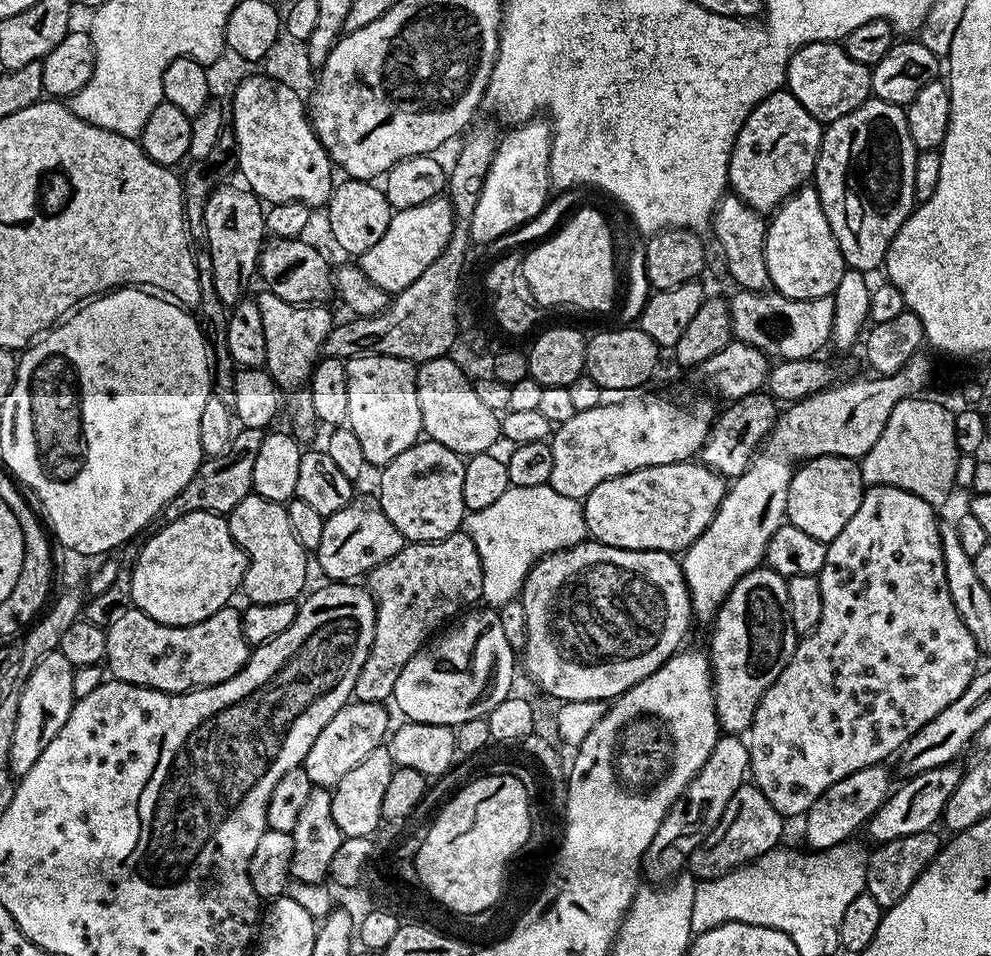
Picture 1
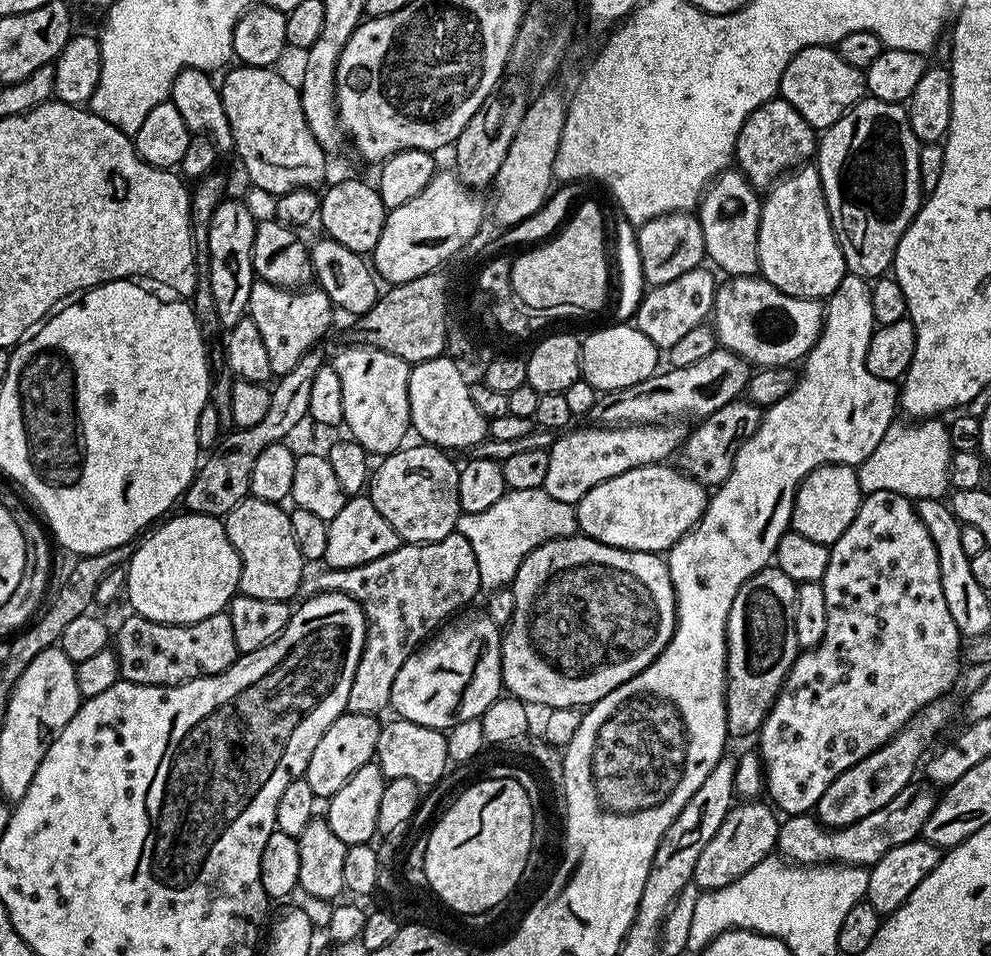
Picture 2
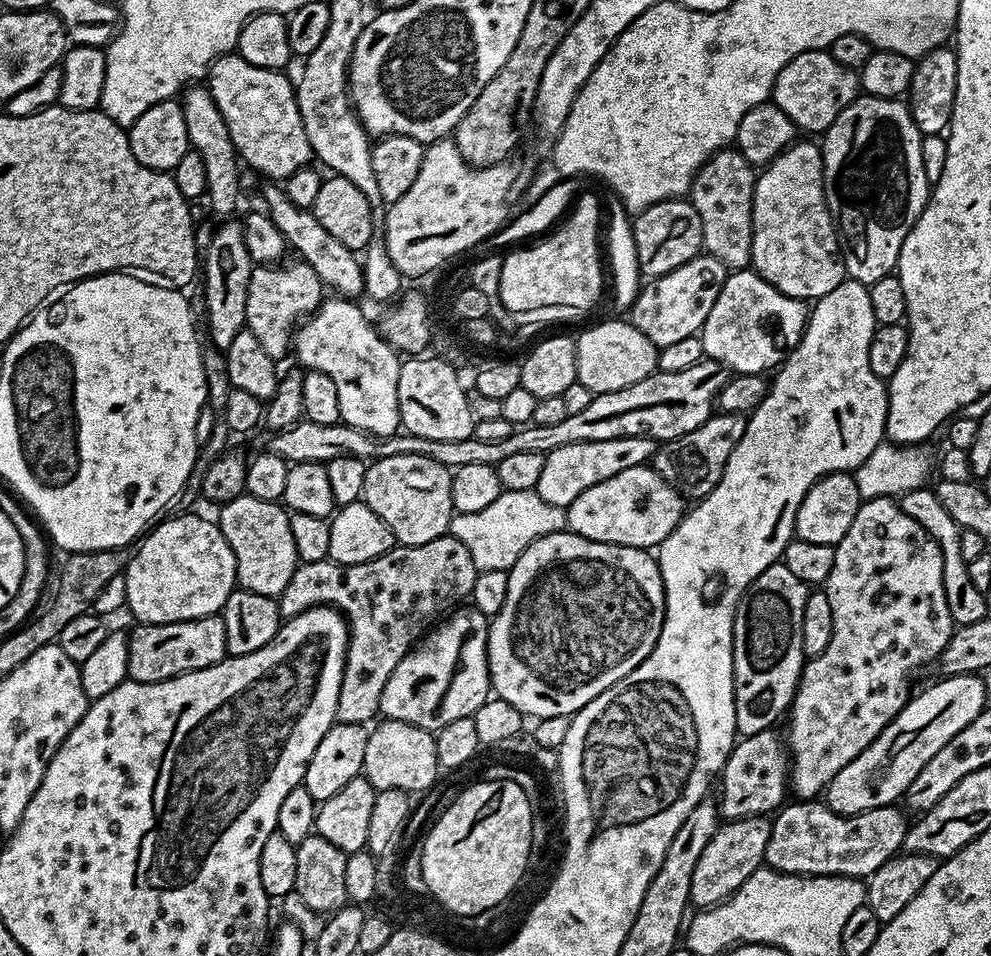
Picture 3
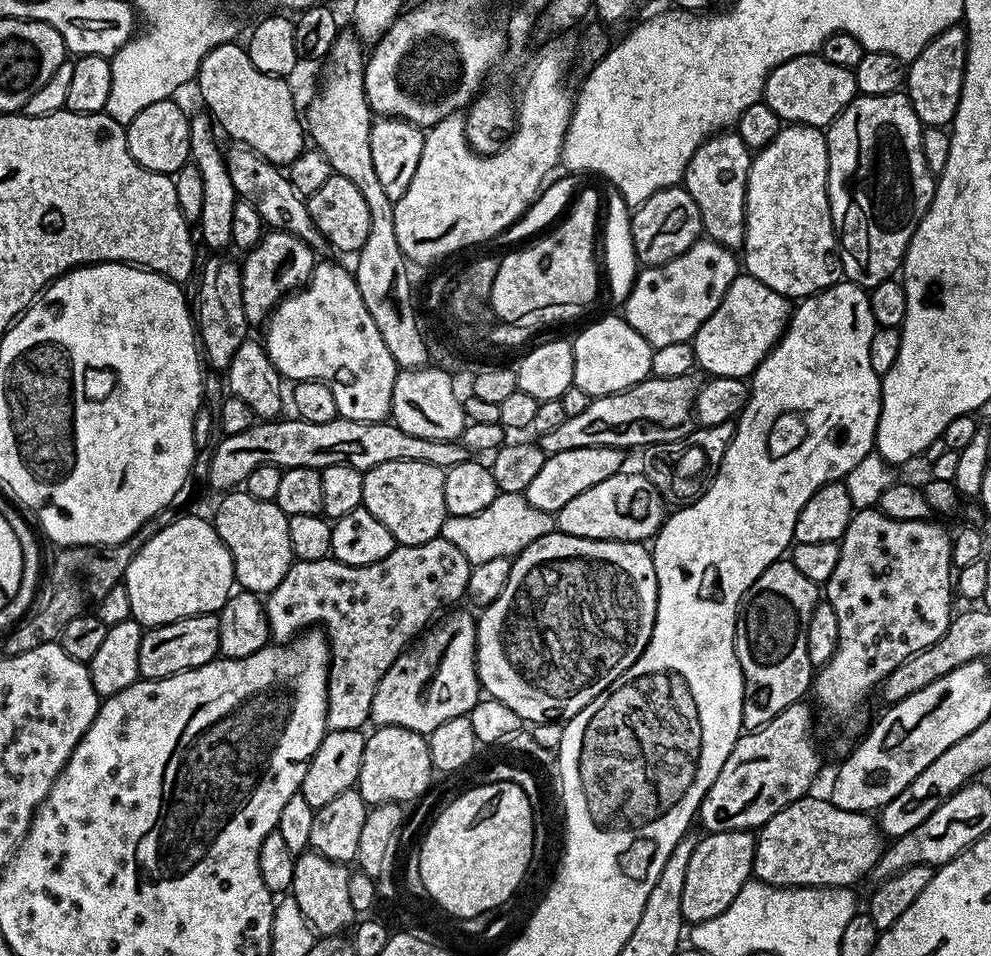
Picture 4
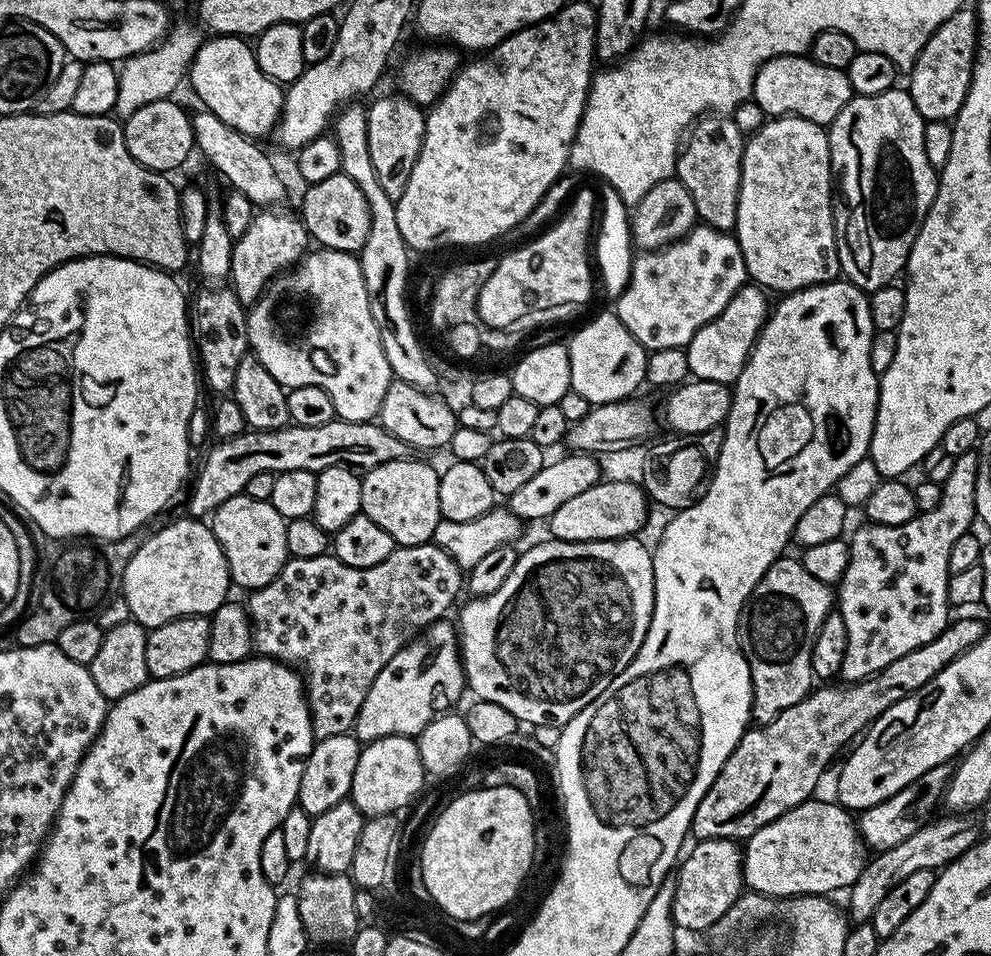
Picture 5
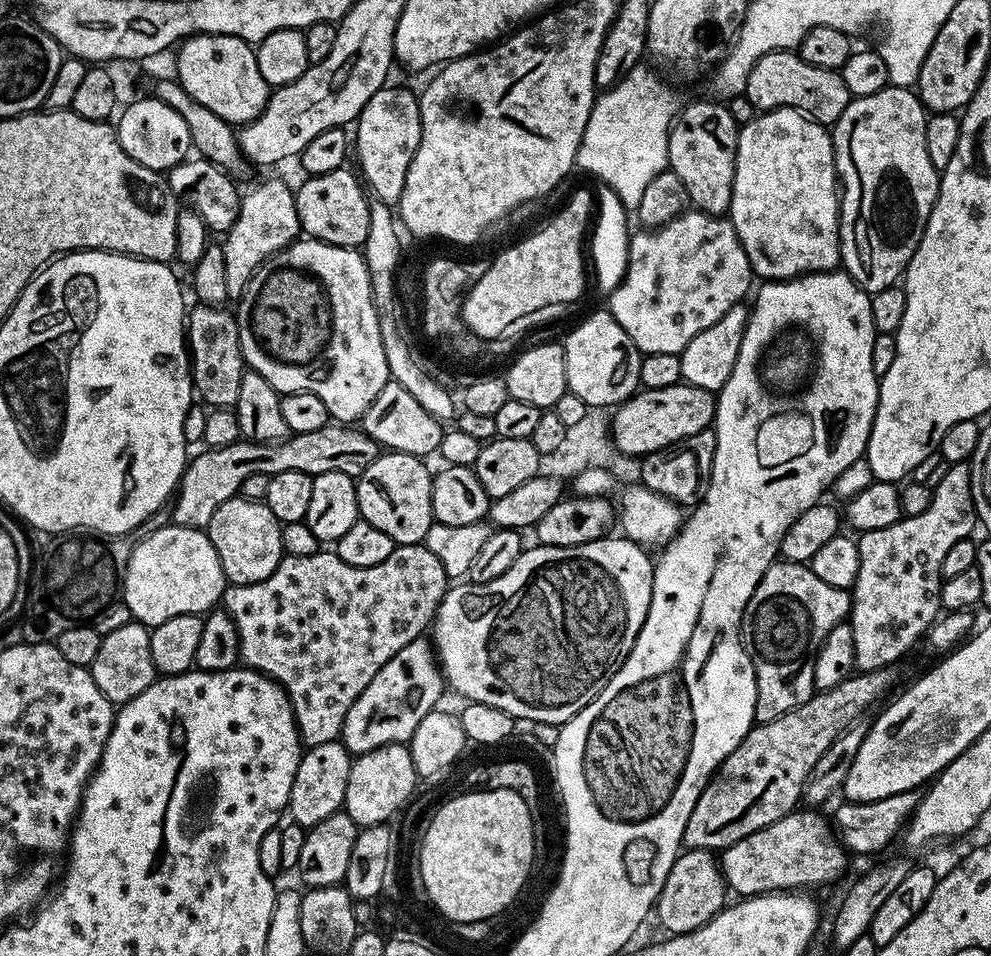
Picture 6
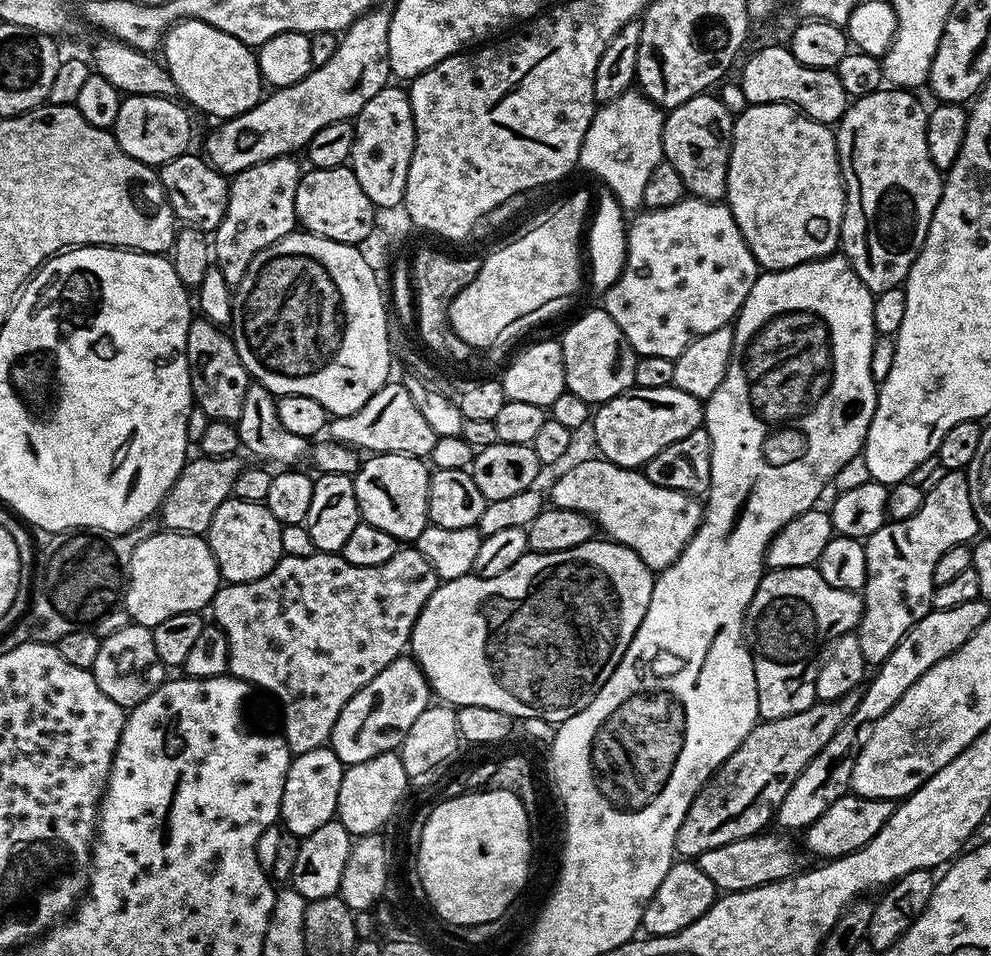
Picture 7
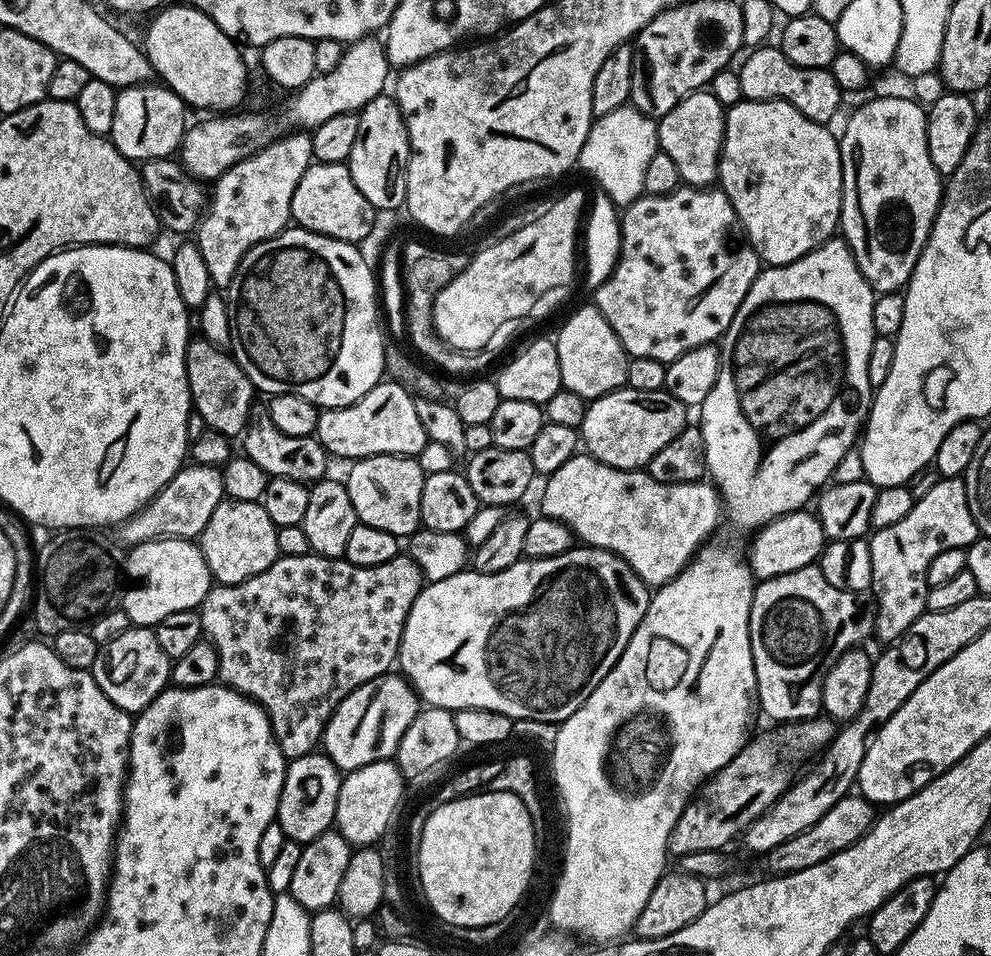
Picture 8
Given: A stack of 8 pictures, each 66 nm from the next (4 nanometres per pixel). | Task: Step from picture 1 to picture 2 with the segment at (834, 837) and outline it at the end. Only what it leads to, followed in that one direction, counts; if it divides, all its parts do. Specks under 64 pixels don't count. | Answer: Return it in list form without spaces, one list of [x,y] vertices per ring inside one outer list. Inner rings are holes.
[[[941,698],[932,704],[928,704],[900,733],[888,744],[882,745],[874,754],[862,758],[850,770],[838,774],[830,786],[826,786],[826,794],[818,798],[814,815],[826,828],[845,828],[858,818],[866,818],[866,814],[874,814],[894,794],[898,794],[908,784],[913,783],[916,772],[916,763],[924,752],[924,747],[931,742],[932,736],[936,736],[952,720],[951,699]]]

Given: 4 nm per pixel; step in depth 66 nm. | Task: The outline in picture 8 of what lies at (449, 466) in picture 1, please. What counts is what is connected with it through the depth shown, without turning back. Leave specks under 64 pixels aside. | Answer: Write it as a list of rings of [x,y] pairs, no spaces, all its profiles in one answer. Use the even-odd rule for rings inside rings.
[[[368,456],[364,460],[355,461],[346,475],[350,502],[354,502],[354,510],[359,523],[366,526],[378,526],[378,530],[386,530],[386,534],[394,534],[398,538],[413,536],[421,527],[420,507],[422,506],[422,482],[425,473],[419,459],[414,456]]]

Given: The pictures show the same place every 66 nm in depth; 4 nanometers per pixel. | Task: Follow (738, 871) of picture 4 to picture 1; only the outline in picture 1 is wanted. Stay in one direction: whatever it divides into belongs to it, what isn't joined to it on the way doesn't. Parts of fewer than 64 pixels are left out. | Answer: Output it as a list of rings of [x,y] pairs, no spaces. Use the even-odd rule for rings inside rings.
[[[745,782],[730,798],[726,810],[722,810],[722,818],[712,827],[710,834],[700,843],[700,849],[692,855],[690,861],[691,875],[700,880],[709,880],[750,864],[760,859],[771,848],[781,843],[780,835],[784,832],[785,817],[780,815],[774,806],[762,794],[762,790],[751,782]]]

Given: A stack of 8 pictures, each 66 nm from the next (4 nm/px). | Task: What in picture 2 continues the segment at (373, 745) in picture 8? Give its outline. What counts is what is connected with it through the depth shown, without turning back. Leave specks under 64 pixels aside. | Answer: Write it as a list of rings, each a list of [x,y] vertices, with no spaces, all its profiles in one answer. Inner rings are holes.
[[[486,614],[463,616],[456,618],[461,620],[445,623],[402,662],[402,670],[398,670],[398,678],[394,678],[390,705],[399,719],[447,730],[458,722],[479,720],[502,695],[501,625]]]

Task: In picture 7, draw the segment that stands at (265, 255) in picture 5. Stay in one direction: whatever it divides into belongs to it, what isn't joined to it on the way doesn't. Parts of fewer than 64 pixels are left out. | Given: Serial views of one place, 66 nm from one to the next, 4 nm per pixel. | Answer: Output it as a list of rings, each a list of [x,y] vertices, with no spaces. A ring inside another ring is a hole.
[[[280,156],[276,160],[250,166],[231,177],[226,214],[210,236],[214,267],[222,270],[222,278],[226,278],[229,286],[242,282],[242,274],[246,274],[246,266],[250,266],[258,250],[266,250],[266,246],[290,235],[297,227],[294,194],[302,168],[294,160]]]

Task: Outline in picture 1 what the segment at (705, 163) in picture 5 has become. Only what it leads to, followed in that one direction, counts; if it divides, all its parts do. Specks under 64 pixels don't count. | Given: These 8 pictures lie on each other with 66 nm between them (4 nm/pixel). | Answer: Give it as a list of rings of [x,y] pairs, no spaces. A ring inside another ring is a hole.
[[[726,194],[720,199],[716,213],[712,216],[710,232],[716,235],[716,244],[724,255],[724,264],[728,267],[728,276],[737,285],[737,289],[746,292],[767,292],[772,288],[770,270],[766,270],[766,220],[761,213],[748,208],[746,202],[735,194]]]

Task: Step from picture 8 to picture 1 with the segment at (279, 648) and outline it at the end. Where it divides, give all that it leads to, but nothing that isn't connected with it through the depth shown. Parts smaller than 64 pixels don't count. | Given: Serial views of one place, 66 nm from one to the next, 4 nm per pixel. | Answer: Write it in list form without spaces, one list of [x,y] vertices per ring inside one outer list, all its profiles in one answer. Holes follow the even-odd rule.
[[[457,530],[439,542],[405,543],[394,558],[368,572],[366,587],[376,602],[374,642],[352,694],[362,702],[384,704],[392,700],[398,674],[402,674],[415,652],[424,647],[430,634],[481,599],[482,562],[474,542],[463,530]]]

